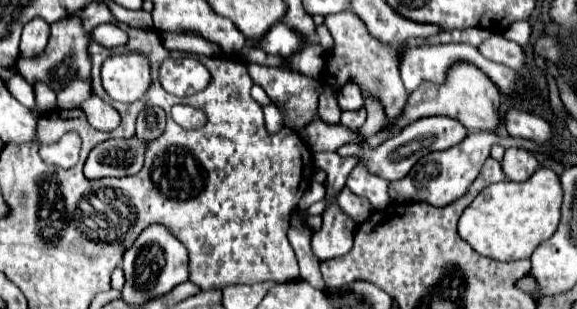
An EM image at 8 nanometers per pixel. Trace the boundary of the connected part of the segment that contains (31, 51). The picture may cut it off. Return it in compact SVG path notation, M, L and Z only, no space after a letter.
M32 19L24 25L22 31L22 45L20 45L20 57L38 57L42 49L46 49L46 41L50 37L50 25L44 19Z

